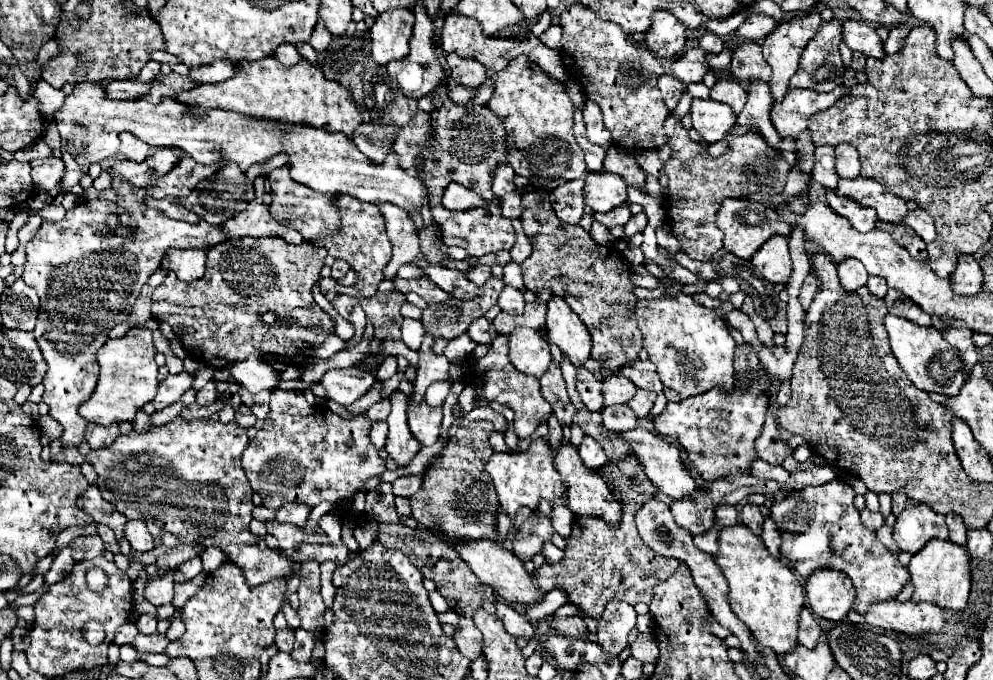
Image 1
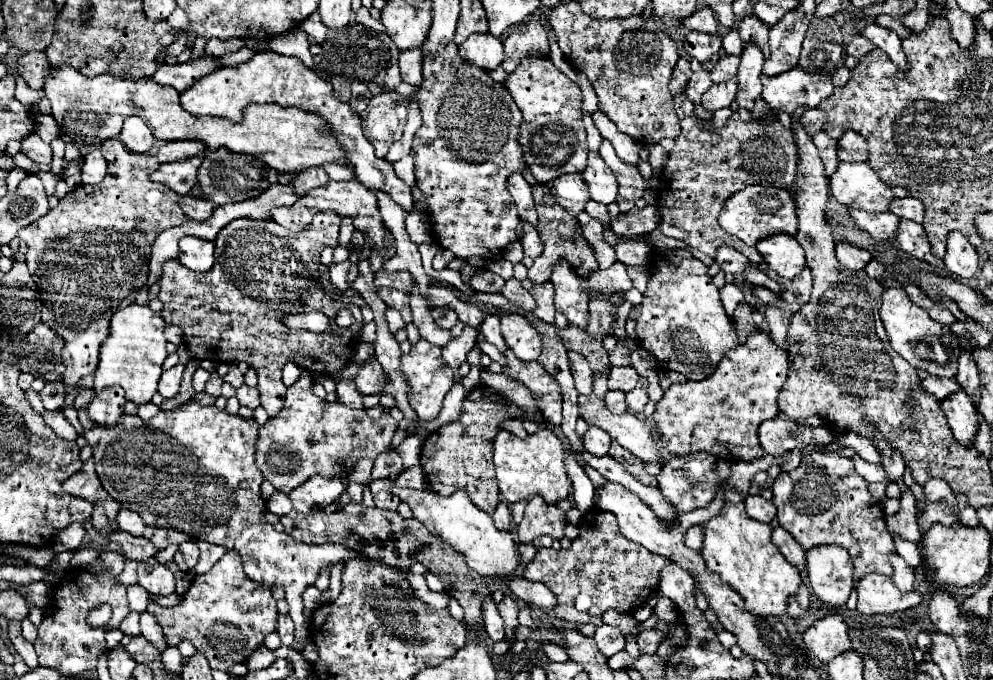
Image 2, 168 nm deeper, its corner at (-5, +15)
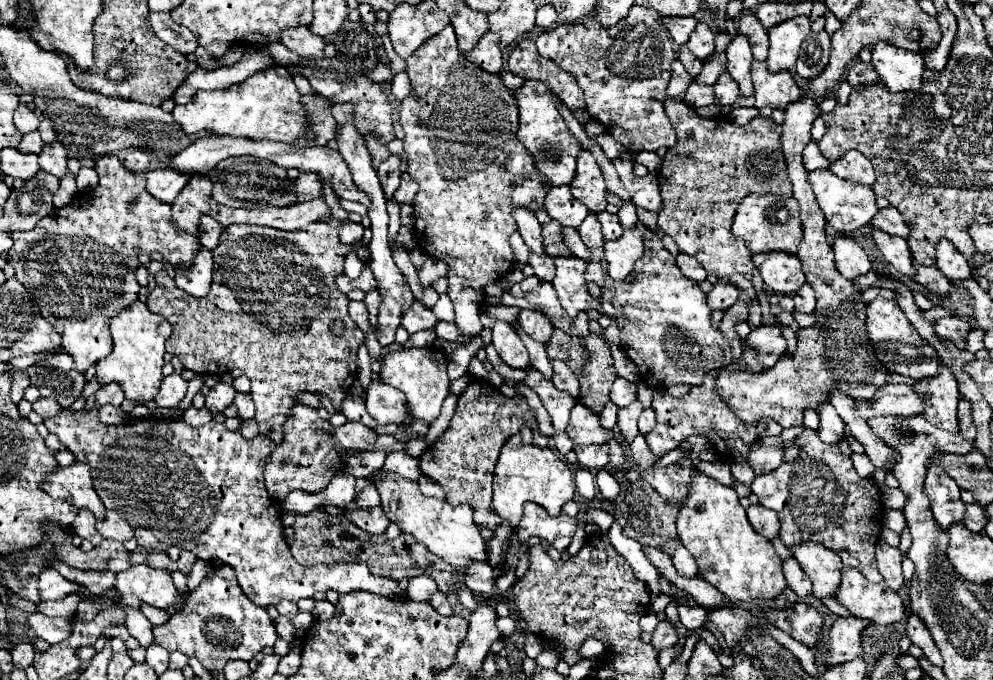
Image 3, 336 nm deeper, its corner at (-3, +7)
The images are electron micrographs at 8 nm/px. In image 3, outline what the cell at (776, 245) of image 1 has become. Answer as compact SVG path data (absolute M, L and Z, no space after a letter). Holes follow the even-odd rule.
M785 252L753 254L753 264L769 290L777 294L793 294L805 284L805 274L797 256L787 256Z

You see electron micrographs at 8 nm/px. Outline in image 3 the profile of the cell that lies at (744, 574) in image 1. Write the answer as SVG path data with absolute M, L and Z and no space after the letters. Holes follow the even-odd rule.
M695 470L687 500L681 504L677 532L681 544L697 560L699 574L729 600L755 600L759 604L771 604L773 596L787 588L781 558L777 556L773 544L751 528L745 508L739 504L737 492L699 470Z

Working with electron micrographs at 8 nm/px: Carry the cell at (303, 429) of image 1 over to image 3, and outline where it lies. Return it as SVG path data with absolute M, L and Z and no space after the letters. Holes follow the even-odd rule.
M297 404L293 416L285 422L285 440L275 448L265 466L265 488L275 500L283 500L293 490L321 492L333 476L347 468L347 460L359 450L371 450L377 434L361 422L347 422L341 428L321 420L317 412L305 404Z

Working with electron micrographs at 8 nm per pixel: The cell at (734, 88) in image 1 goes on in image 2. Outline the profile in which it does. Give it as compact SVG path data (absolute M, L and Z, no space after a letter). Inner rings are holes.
M725 56L721 58L713 72L711 72L711 80L713 82L727 82L727 80L737 80L737 70L739 70L739 56Z

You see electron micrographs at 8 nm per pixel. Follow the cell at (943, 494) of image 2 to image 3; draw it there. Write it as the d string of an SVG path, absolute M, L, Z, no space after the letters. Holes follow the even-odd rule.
M933 464L927 470L925 478L925 494L931 500L931 510L935 516L935 522L947 530L953 524L961 522L965 516L965 504L959 498L959 486L955 484L953 478L947 476L947 472L939 466Z

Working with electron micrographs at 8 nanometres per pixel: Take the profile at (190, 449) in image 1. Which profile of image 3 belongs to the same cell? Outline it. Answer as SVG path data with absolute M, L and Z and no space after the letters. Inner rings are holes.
M97 406L91 408L91 410L83 410L83 412L73 412L73 410L61 410L57 416L49 416L49 418L43 418L43 424L47 426L47 430L51 434L55 434L61 444L73 452L73 456L77 458L77 462L85 462L91 466L91 478L93 478L93 484L95 484L95 490L101 498L101 502L105 504L105 508L109 510L115 510L119 512L119 516L123 516L131 528L135 530L135 540L141 548L145 550L155 550L155 552L165 552L169 546L179 546L183 550L189 550L193 552L197 558L201 560L221 560L223 564L231 566L237 574L237 580L239 580L239 586L243 588L245 596L253 602L253 604L259 604L263 608L267 606L277 606L279 600L301 600L301 598L313 598L315 592L327 592L327 590L335 590L339 594L343 592L351 592L351 590L365 590L365 592L373 592L373 594L381 594L381 596L391 596L391 598L405 598L405 592L399 590L399 584L391 578L381 578L381 576L371 576L367 564L333 564L333 566L313 566L313 568L307 568L307 566L301 566L299 562L295 562L295 558L291 556L289 552L289 546L285 542L285 538L281 536L281 504L271 498L265 490L265 484L263 484L263 466L267 464L267 460L271 458L271 452L275 450L275 444L267 438L267 436L257 436L253 440L245 440L241 436L241 432L231 432L225 428L225 424L219 424L219 422L207 422L205 426L199 426L199 428L193 428L189 426L185 420L181 418L167 418L167 420L159 420L159 418L145 418L145 420L131 420L127 424L119 424L119 426L107 426L99 420L99 414L97 414Z

